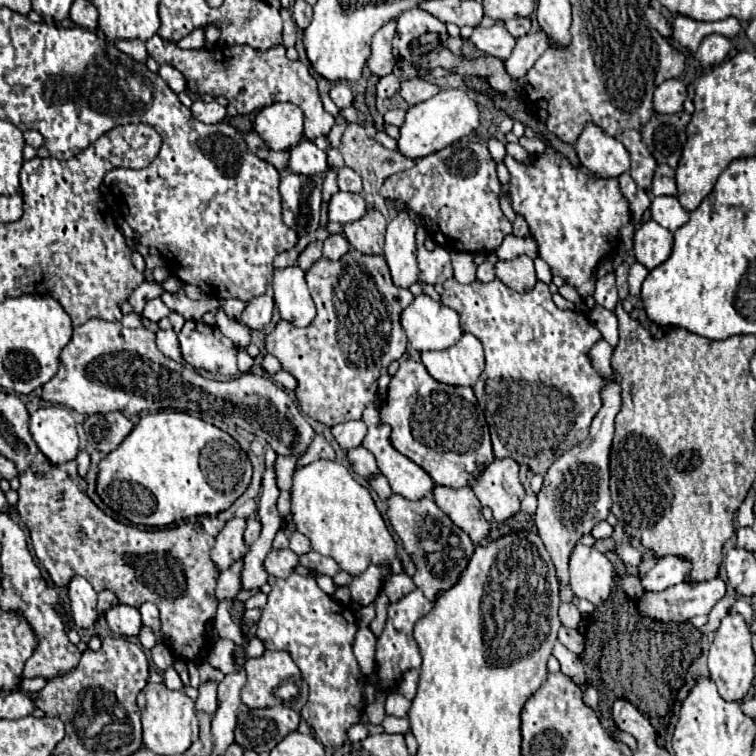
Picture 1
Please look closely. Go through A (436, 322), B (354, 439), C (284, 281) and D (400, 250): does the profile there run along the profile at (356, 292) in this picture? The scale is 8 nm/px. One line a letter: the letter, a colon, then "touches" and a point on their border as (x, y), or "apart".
A: touches (400, 320)
B: touches (344, 422)
C: touches (314, 305)
D: touches (391, 275)

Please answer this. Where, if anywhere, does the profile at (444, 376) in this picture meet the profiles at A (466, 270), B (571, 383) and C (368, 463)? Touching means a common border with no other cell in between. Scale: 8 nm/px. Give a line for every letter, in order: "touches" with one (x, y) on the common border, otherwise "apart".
A: apart
B: touches (483, 350)
C: apart

